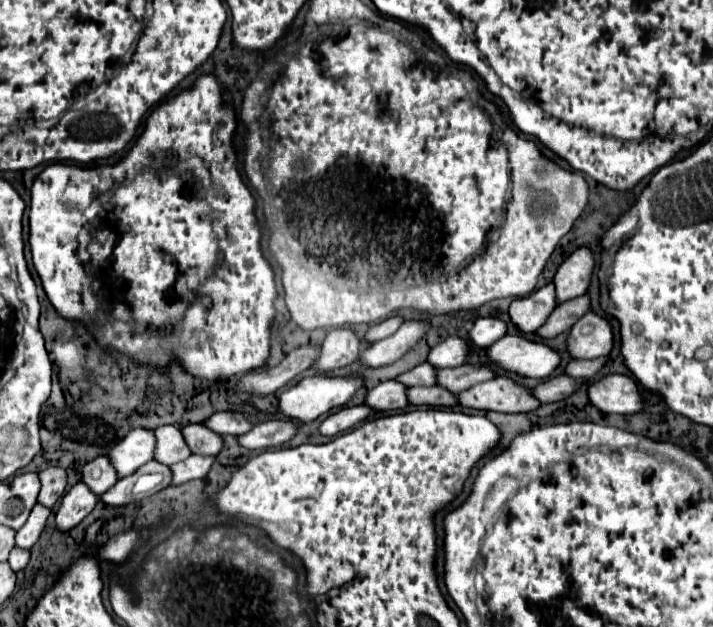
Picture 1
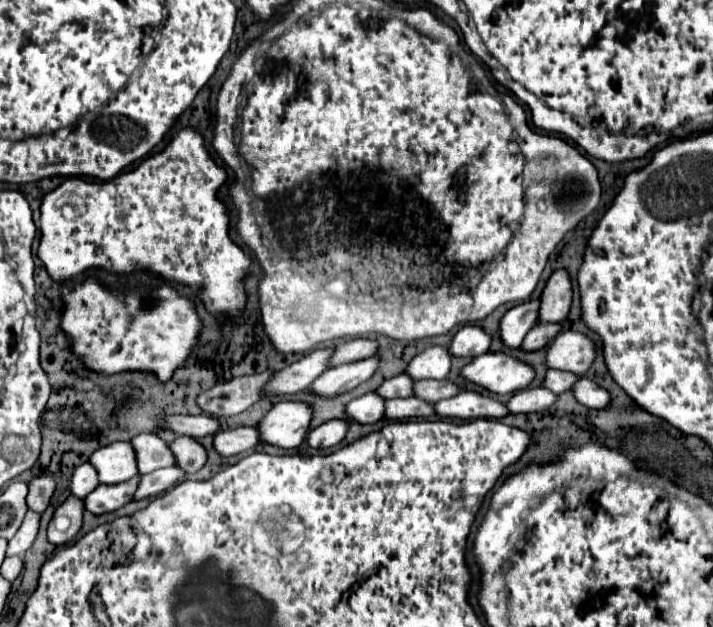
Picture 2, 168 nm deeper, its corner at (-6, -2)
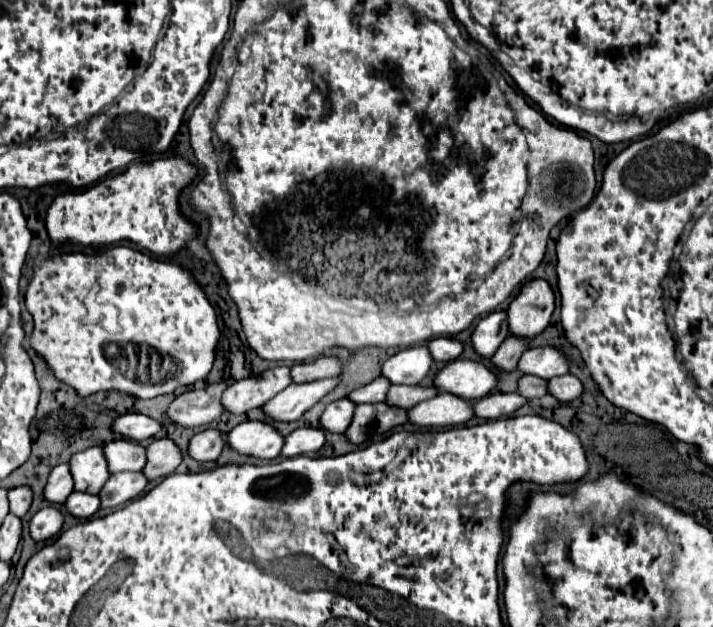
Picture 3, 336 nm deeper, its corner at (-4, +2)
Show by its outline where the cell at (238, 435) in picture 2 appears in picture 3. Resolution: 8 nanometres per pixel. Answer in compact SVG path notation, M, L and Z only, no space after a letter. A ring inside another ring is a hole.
M206 429L202 433L196 433L190 441L190 457L196 461L216 461L226 447L226 435L218 429Z

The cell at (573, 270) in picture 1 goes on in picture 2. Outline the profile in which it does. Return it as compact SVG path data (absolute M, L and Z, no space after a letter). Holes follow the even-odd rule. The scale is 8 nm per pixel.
M564 269L554 271L540 295L538 323L560 323L572 305L572 283Z

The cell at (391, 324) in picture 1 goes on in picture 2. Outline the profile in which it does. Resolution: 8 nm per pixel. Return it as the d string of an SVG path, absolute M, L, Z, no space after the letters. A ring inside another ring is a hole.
M352 339L352 341L340 343L340 345L336 345L336 349L328 361L328 367L338 367L344 363L368 359L376 353L376 349L378 349L378 343L370 341L370 339Z

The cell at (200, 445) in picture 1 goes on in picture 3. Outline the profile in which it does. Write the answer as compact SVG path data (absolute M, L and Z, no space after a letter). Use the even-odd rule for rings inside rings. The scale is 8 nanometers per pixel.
M156 439L146 447L148 463L144 467L144 475L154 481L162 479L176 471L176 467L182 463L182 451L172 439Z

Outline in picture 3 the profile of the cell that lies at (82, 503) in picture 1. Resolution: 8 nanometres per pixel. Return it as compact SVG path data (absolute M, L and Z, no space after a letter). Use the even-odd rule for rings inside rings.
M50 505L40 509L32 521L30 521L30 535L34 541L46 541L50 537L56 537L64 525L64 513Z

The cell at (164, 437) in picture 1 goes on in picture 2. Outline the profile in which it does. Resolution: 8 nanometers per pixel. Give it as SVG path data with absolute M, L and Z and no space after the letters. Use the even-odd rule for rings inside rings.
M156 433L136 435L132 437L130 445L136 455L138 473L150 473L150 471L174 465L174 457L170 455L170 449Z

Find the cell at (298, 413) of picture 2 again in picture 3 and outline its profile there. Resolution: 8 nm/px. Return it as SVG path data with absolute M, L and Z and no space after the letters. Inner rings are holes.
M244 421L228 433L228 445L242 455L276 459L284 447L284 435L266 421Z

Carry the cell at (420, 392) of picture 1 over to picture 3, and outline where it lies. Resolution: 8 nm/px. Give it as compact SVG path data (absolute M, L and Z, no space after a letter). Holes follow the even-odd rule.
M362 403L356 407L354 421L346 429L346 435L354 445L360 445L372 439L374 435L386 433L388 429L406 421L408 421L408 409L392 407L388 403Z

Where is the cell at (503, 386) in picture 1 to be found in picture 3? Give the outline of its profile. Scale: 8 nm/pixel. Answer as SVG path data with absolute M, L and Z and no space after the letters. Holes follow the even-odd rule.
M438 393L436 397L412 407L408 417L410 423L422 427L454 427L472 421L476 413L472 413L472 403L456 399L456 395Z

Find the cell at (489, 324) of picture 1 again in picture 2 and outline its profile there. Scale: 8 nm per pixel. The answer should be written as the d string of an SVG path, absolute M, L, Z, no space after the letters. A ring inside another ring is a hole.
M474 325L462 327L450 341L448 353L452 357L478 357L484 355L490 347L490 335Z

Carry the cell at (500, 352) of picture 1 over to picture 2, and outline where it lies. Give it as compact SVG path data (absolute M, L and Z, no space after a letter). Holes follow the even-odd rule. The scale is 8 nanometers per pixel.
M486 353L474 357L460 369L460 375L466 381L496 395L508 395L526 389L534 379L534 371L530 365L506 353Z

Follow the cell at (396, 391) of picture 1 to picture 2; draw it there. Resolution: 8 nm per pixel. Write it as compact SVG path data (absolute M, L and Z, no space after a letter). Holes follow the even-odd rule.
M366 393L358 399L352 399L346 405L346 419L356 421L360 425L376 423L384 417L384 399L376 393Z

